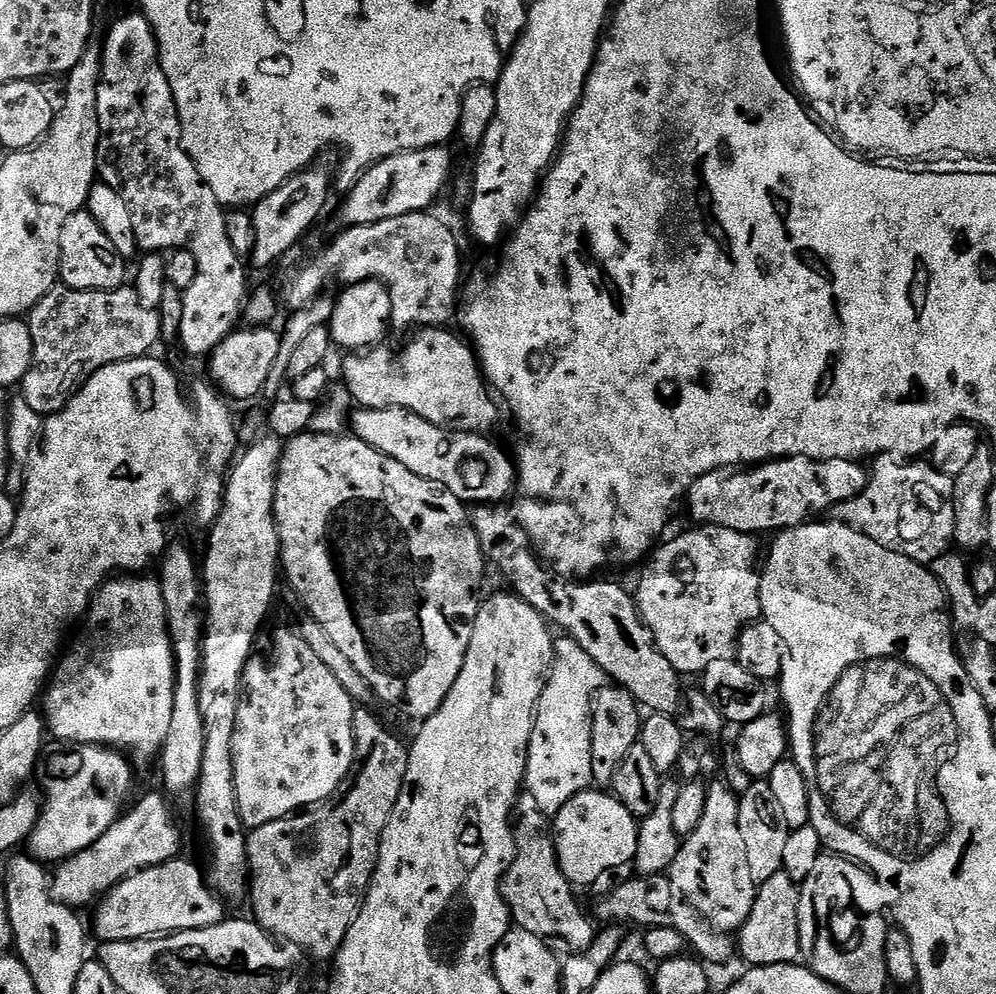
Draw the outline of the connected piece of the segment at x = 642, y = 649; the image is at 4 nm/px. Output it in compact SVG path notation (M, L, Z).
M584 578L579 582L561 579L556 597L539 601L538 607L557 629L564 628L560 630L578 642L590 658L594 658L609 681L625 688L641 709L652 714L676 714L680 708L681 673L656 647L652 629L645 617L644 620L640 617L631 594L620 584L600 579Z

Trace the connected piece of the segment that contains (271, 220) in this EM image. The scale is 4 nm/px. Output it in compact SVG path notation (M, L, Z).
M309 166L302 172L290 177L278 190L266 194L251 209L254 222L254 250L250 260L260 268L268 268L276 264L307 232L308 227L320 216L320 211L328 204L328 184L330 188L330 172L324 168Z

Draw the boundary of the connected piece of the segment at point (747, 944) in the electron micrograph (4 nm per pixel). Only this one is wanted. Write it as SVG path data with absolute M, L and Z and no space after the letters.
M782 870L757 887L754 906L744 925L738 929L738 952L744 955L745 965L761 968L775 964L795 964L801 959L799 901L797 881L791 880Z

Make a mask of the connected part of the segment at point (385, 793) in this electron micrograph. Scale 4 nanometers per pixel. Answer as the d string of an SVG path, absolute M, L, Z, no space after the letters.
M357 707L354 714L354 730L356 731L356 763L352 765L352 769L348 771L348 777L344 779L343 790L323 800L321 804L314 804L307 810L301 810L290 816L283 816L281 820L274 822L266 822L266 826L254 828L248 832L248 868L250 869L250 900L252 896L252 908L255 919L261 928L264 928L271 935L279 938L281 941L294 944L301 952L312 956L316 960L331 961L339 952L342 942L346 938L346 934L350 930L350 926L354 922L354 918L360 913L360 905L364 902L364 896L367 894L372 883L372 875L376 869L378 862L378 854L380 853L380 839L382 838L382 830L386 830L386 822L390 822L390 814L394 810L394 806L398 802L398 794L402 794L402 782L406 778L406 766L408 765L408 748L398 737L392 732L387 732L380 725L380 720L374 713L368 712L367 707Z

